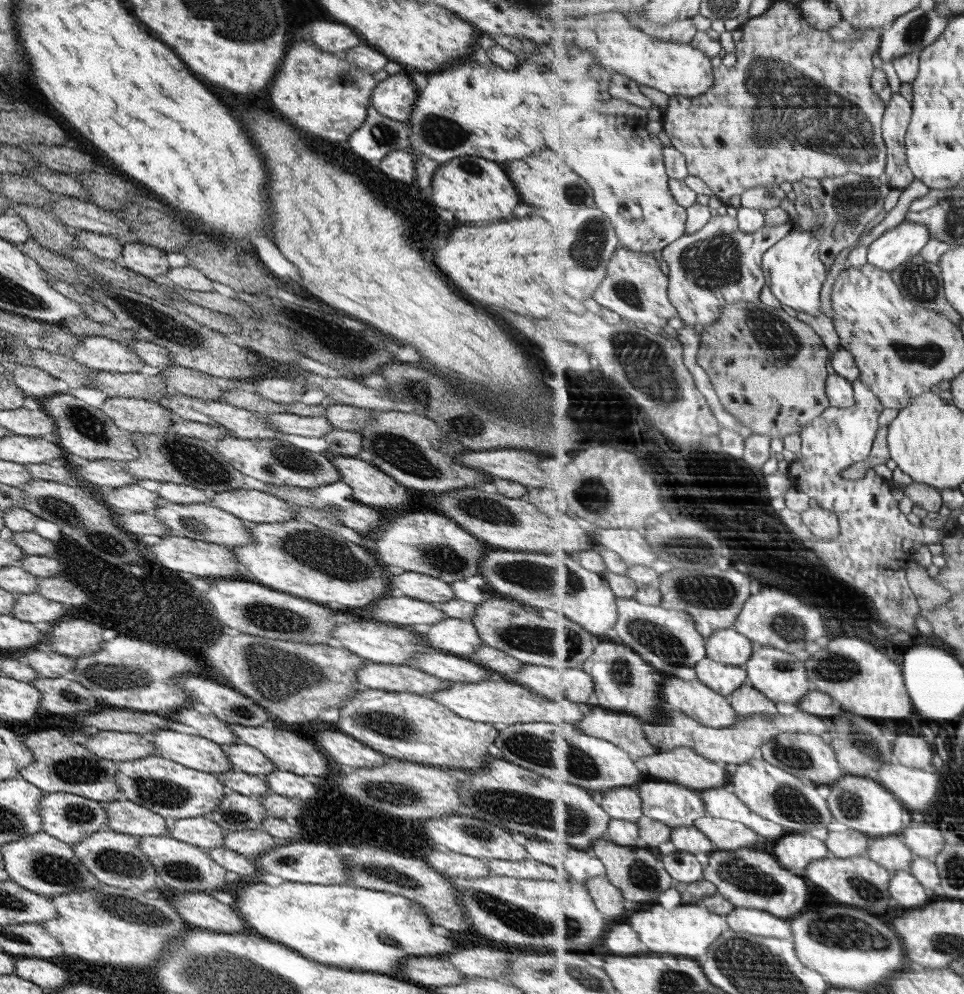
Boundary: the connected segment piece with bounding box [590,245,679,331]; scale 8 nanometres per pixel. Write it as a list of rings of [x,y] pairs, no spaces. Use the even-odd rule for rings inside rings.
[[[620,245],[608,264],[606,280],[599,286],[594,296],[595,302],[591,302],[590,306],[603,306],[619,313],[623,321],[660,331],[669,324],[671,318],[679,316],[671,303],[669,290],[670,275],[663,272],[653,253],[635,252]]]

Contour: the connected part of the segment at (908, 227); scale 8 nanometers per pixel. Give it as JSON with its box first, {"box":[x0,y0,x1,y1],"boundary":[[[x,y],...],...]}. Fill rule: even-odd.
{"box":[868,222,931,272],"boundary":[[[901,222],[869,245],[868,262],[891,272],[921,254],[931,239],[930,230],[925,225]]]}

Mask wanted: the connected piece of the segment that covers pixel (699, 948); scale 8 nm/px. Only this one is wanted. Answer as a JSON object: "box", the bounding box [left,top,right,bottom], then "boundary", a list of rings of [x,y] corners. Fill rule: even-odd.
{"box":[627,904,730,960],"boundary":[[[652,904],[647,910],[630,911],[627,922],[639,933],[645,950],[657,952],[657,954],[677,954],[677,956],[696,960],[703,959],[713,942],[718,940],[725,931],[730,930],[725,917],[714,914],[714,911],[703,904],[683,904],[673,910],[666,910],[661,905]]]}

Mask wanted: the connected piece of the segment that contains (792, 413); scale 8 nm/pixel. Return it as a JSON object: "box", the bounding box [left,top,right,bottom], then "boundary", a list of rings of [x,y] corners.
{"box":[699,302,830,439],"boundary":[[[759,302],[723,308],[723,318],[701,331],[699,365],[707,371],[725,410],[753,433],[783,439],[799,434],[830,406],[826,393],[829,349],[801,320]]]}

